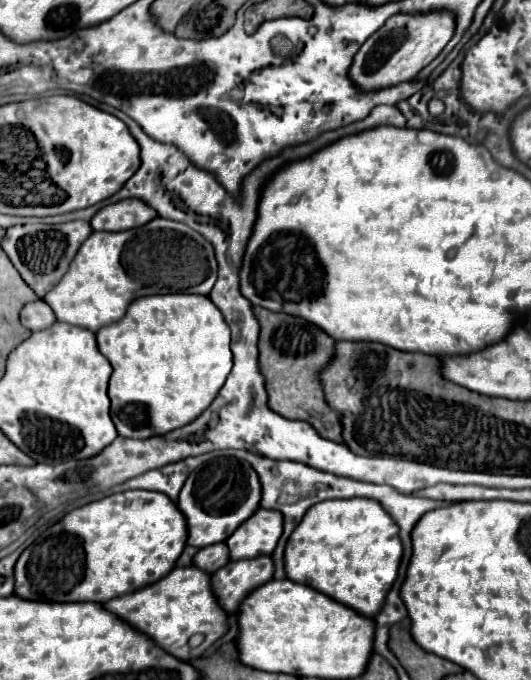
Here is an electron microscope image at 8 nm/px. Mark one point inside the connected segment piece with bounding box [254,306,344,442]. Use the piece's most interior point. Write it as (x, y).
(293, 352)

